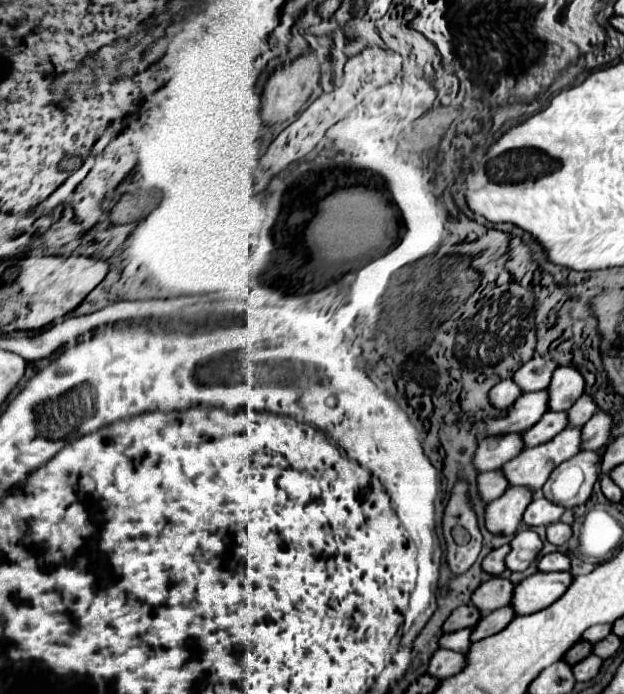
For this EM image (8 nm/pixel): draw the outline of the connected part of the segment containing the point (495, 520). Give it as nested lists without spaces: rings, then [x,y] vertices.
[[[510,487],[502,497],[490,501],[484,513],[484,525],[494,535],[514,535],[520,521],[522,511],[528,507],[532,499],[530,489],[526,487]]]

